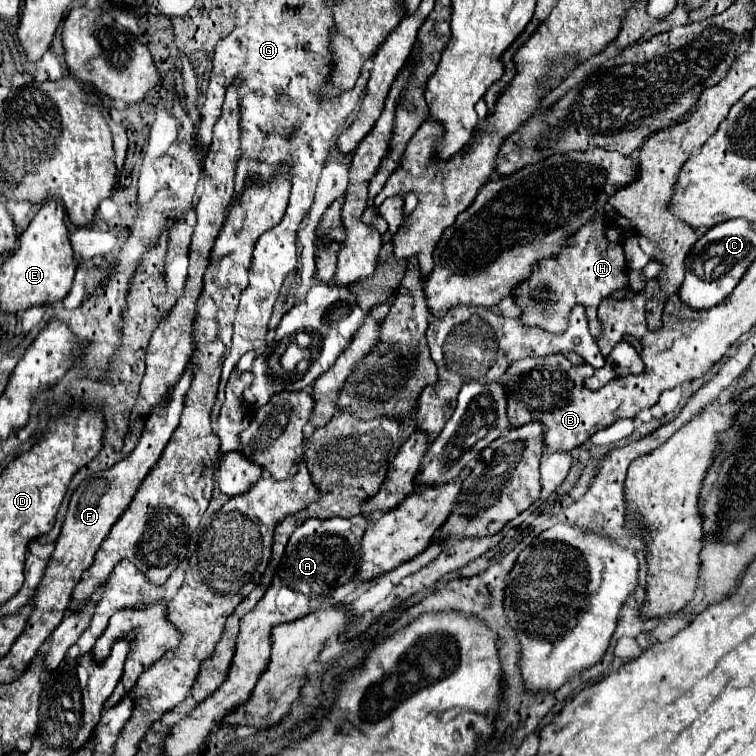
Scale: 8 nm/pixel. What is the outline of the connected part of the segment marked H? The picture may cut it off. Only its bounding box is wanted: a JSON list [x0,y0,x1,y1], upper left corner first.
[512,215,628,337]

